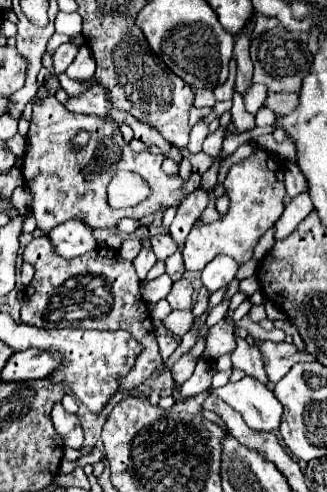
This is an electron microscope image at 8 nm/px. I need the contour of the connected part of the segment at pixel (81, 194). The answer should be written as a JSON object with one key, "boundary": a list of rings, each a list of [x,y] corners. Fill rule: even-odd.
{"boundary":[[[46,97],[40,103],[34,103],[22,175],[24,183],[34,195],[32,213],[38,221],[38,229],[48,233],[56,225],[70,219],[88,223],[92,229],[116,229],[116,223],[124,217],[140,219],[164,207],[180,205],[184,193],[190,195],[200,187],[200,175],[192,173],[190,179],[184,183],[180,175],[166,175],[160,169],[162,161],[162,155],[152,155],[150,151],[134,153],[130,145],[124,143],[118,125],[108,119],[100,119],[96,115],[72,115],[56,97]],[[82,129],[90,131],[92,139],[88,141],[84,151],[72,151],[70,139],[72,135],[76,135],[76,131]],[[118,169],[134,171],[150,185],[152,195],[148,197],[148,201],[128,209],[112,209],[106,203],[106,187]]]}

